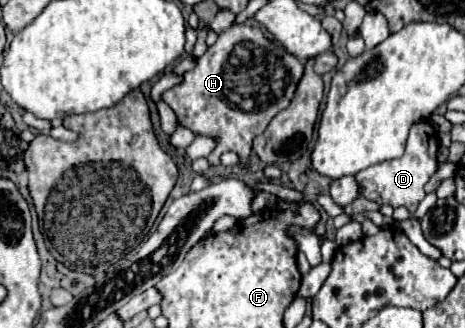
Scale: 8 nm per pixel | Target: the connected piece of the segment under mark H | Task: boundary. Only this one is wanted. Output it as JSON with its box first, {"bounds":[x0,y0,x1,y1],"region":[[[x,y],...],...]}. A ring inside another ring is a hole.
{"bounds":[162,25,304,167],"region":[[[232,25],[230,29],[218,35],[216,43],[206,49],[206,53],[198,59],[196,67],[184,73],[182,83],[162,93],[162,101],[176,113],[178,123],[182,127],[190,129],[196,135],[216,137],[218,145],[208,155],[210,167],[220,165],[220,157],[226,151],[236,151],[240,155],[240,163],[244,163],[250,157],[252,139],[268,127],[274,115],[278,115],[282,109],[290,105],[302,75],[304,75],[304,65],[294,55],[290,55],[276,39],[268,39],[260,27]]]}

